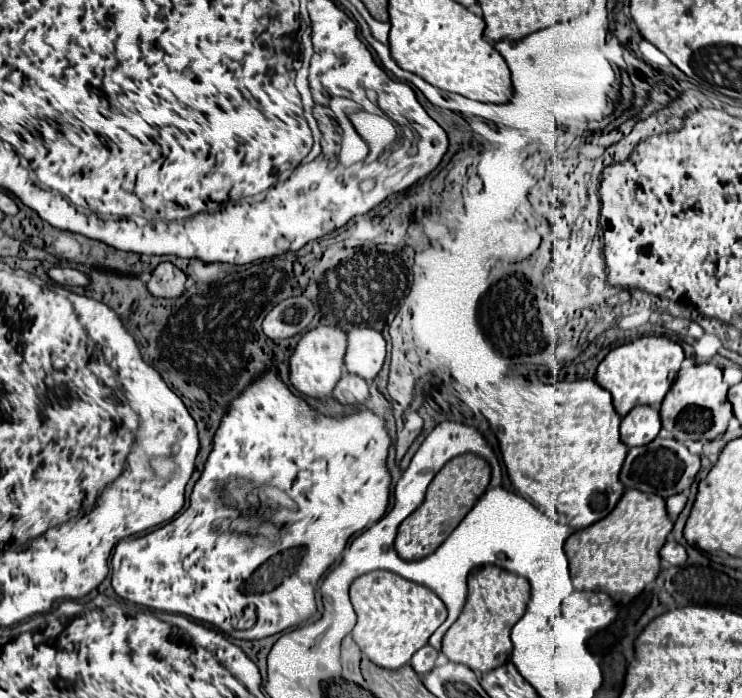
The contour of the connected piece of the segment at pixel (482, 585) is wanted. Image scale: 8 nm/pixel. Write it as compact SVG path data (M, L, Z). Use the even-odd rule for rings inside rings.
M482 566L468 576L468 600L458 620L442 640L442 654L452 662L462 662L474 672L490 672L506 664L512 656L510 630L526 612L530 584L526 578L498 566Z

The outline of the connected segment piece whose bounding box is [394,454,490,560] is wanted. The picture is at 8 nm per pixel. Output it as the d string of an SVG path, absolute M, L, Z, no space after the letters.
M462 454L458 458L452 458L430 482L424 502L400 524L394 542L398 556L404 560L420 560L432 554L470 512L476 500L484 494L488 482L490 482L490 464L484 458L476 454Z

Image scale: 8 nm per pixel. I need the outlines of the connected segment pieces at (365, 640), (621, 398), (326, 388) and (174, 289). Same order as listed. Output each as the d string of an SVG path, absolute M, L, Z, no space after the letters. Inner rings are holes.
M388 570L356 578L350 588L350 600L358 614L358 624L352 630L354 642L374 664L388 670L402 668L416 650L428 644L428 638L448 616L444 602L430 588Z
M642 336L634 342L622 344L608 352L596 370L596 382L612 394L614 408L620 416L626 416L634 406L648 404L658 408L664 400L674 376L684 360L684 350L678 342L666 336Z
M318 326L306 332L288 358L288 384L302 396L316 400L330 398L342 376L342 356L346 354L346 334L334 326Z
M160 262L152 270L152 278L146 288L154 298L178 298L184 294L184 282L186 274L180 268L170 262Z

